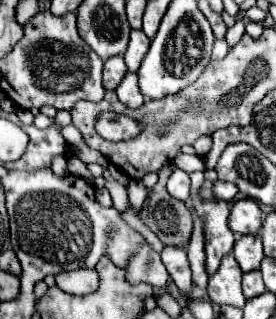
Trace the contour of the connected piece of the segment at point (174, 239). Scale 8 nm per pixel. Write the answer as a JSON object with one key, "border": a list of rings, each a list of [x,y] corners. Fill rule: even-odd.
{"border":[[[168,164],[158,172],[160,180],[150,190],[150,196],[140,212],[140,218],[160,238],[164,246],[186,248],[190,242],[194,216],[184,202],[172,198],[166,192],[166,180],[174,168],[176,168],[174,164]]]}

